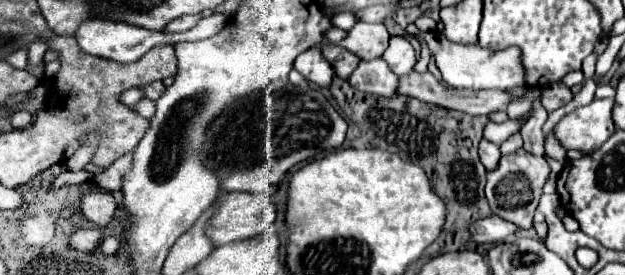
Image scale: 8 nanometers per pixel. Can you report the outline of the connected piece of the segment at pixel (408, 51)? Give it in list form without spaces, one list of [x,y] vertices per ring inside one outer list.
[[[391,36],[382,56],[390,70],[396,74],[396,76],[402,76],[402,74],[408,74],[411,72],[417,62],[415,50],[408,41],[407,38],[402,38],[402,36]]]

